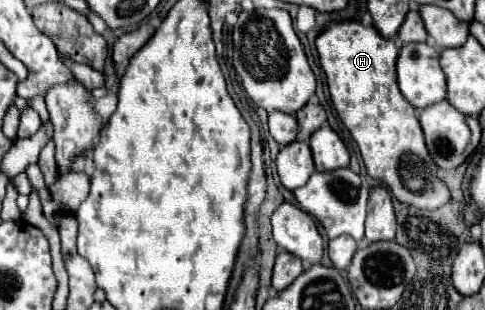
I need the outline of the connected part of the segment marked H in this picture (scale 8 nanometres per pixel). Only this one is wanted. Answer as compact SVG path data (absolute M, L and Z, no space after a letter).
M344 21L330 25L324 33L316 39L316 49L320 57L320 65L326 73L328 89L332 103L338 111L338 117L348 127L350 135L360 147L360 155L364 157L364 165L370 177L380 179L388 185L392 197L396 197L400 203L412 205L416 209L440 209L452 199L452 193L448 185L436 177L436 165L428 153L428 147L424 143L424 133L420 127L420 121L416 117L416 109L404 99L404 95L398 89L396 81L396 59L398 59L398 47L392 39L384 39L372 25L362 25L358 21Z

